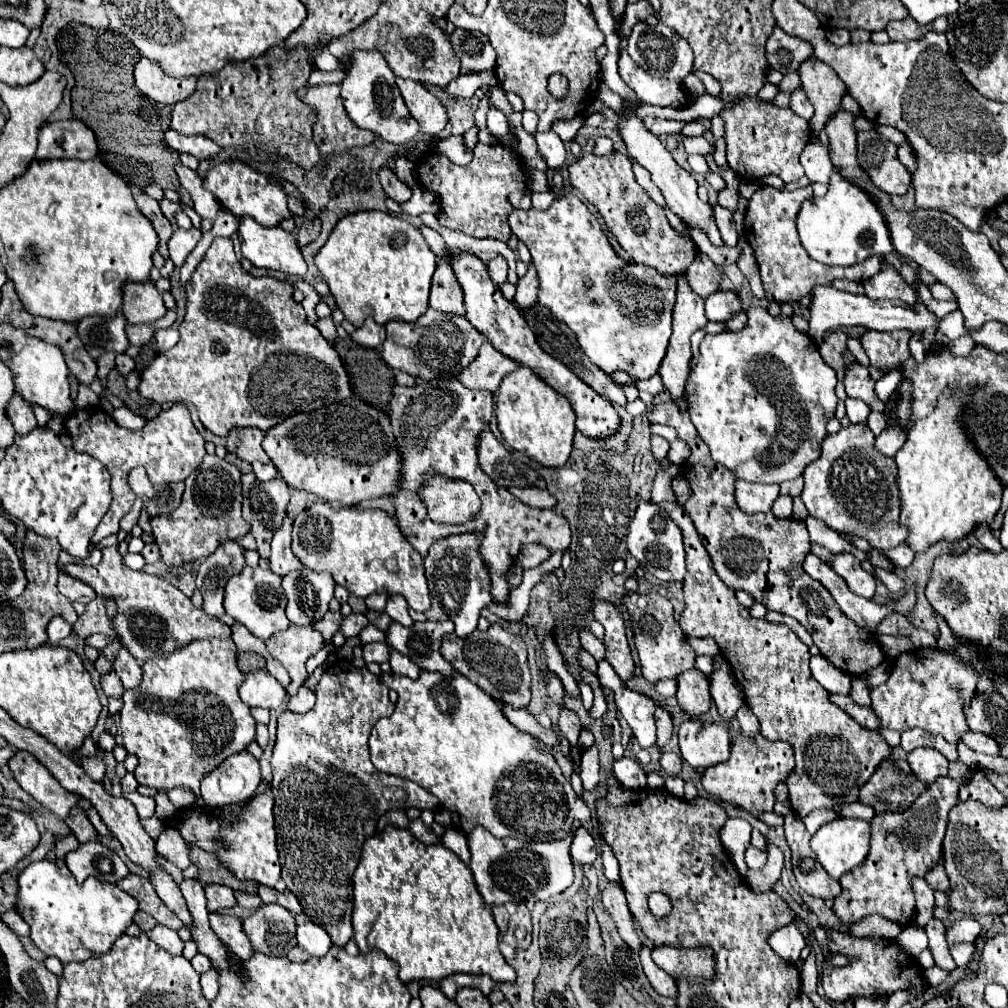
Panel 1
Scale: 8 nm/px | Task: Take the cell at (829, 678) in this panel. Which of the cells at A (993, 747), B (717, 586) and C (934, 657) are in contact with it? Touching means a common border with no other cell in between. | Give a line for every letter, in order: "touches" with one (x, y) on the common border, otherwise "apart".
A: apart
B: touches (815, 677)
C: apart

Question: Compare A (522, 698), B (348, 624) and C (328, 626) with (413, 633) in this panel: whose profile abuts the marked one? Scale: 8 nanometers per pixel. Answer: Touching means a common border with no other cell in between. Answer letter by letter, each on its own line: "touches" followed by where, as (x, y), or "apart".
A: touches (443, 656)
B: apart
C: apart

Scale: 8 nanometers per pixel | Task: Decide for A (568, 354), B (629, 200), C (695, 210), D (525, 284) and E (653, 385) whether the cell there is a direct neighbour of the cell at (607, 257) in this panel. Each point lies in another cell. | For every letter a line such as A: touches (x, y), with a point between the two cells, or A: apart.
A: touches (576, 339)
B: touches (654, 268)
C: apart
D: touches (538, 279)
E: touches (647, 379)

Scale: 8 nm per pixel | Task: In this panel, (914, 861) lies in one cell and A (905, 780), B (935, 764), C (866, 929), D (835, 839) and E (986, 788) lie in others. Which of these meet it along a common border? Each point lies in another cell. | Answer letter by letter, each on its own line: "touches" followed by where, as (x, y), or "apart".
A: touches (904, 809)
B: touches (937, 779)
C: touches (881, 917)
D: touches (865, 856)
E: touches (959, 788)

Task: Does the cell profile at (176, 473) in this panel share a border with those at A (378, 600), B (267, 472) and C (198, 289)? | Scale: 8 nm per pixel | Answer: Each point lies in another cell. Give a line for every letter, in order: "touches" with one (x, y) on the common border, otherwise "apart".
A: apart
B: apart
C: touches (182, 404)

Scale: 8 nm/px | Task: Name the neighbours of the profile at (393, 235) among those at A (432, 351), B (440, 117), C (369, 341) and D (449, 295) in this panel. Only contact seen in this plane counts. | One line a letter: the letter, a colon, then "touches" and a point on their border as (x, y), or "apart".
A: touches (407, 321)
B: apart
C: touches (373, 319)
D: touches (430, 284)

